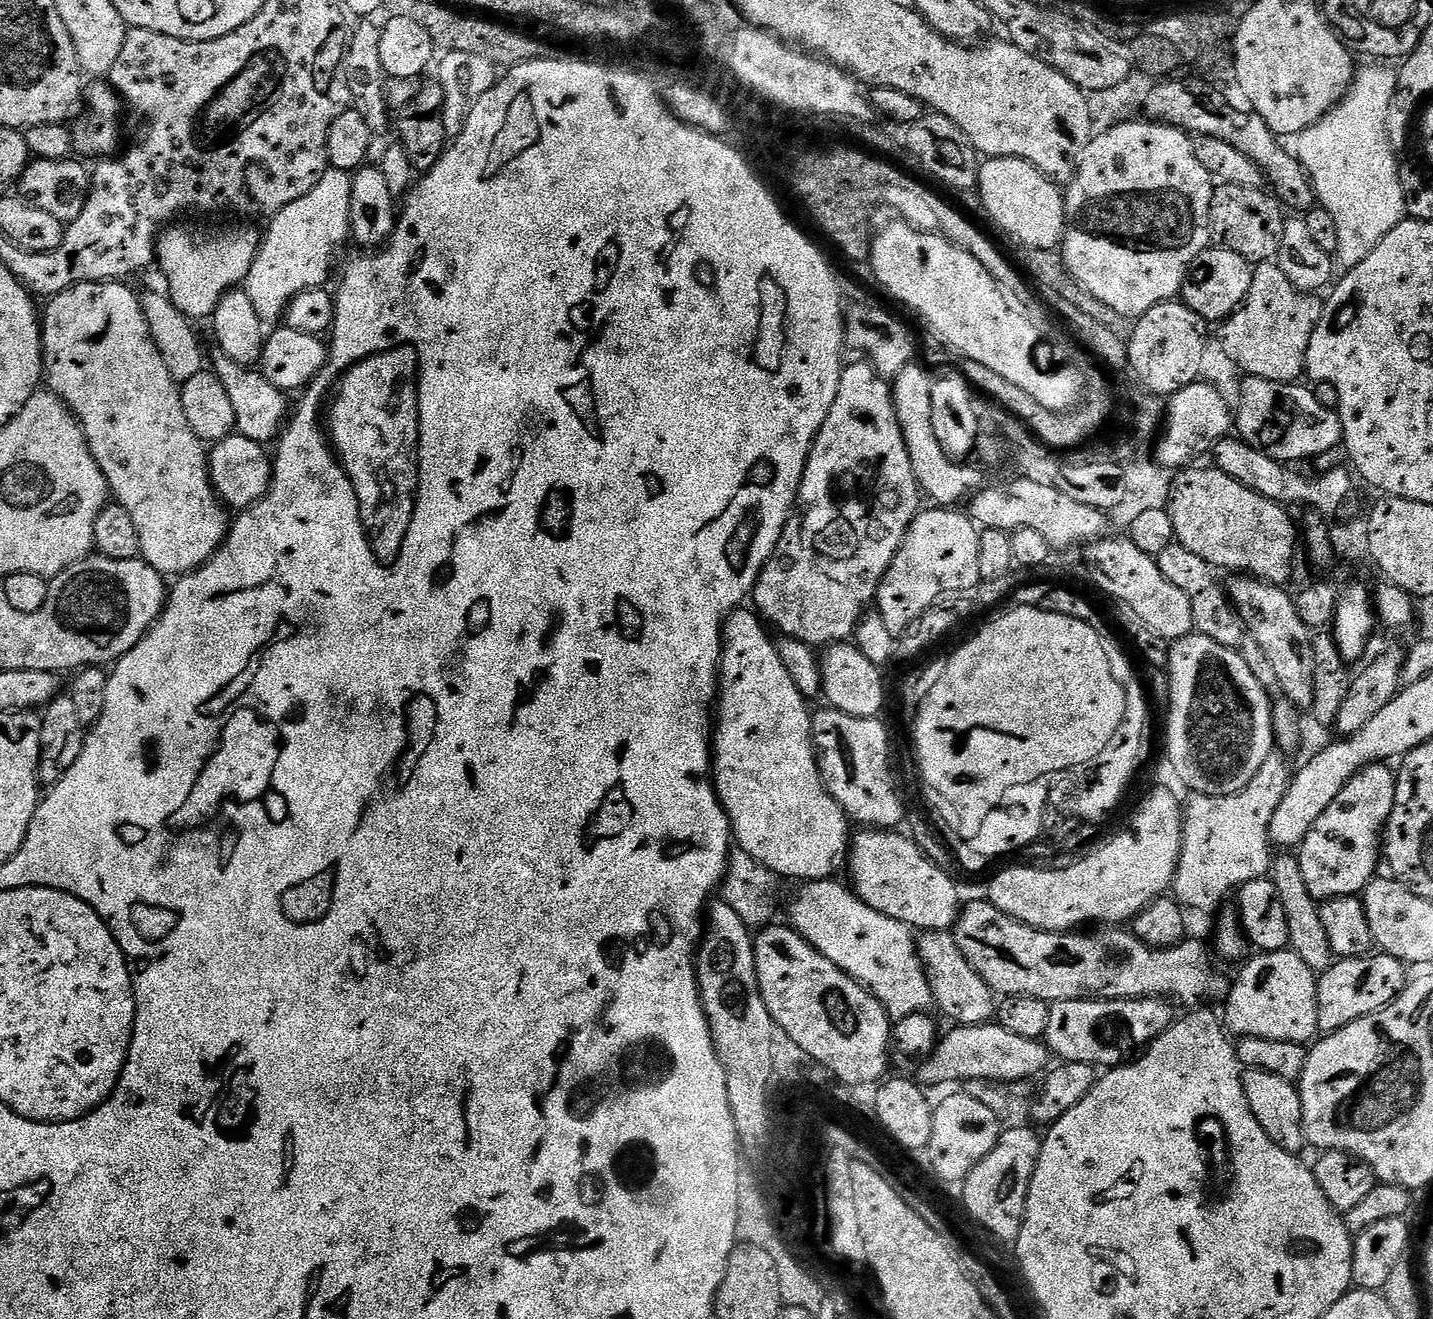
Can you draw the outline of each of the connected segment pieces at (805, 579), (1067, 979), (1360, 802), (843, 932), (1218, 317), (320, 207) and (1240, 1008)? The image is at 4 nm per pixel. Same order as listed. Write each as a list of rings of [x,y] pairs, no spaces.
[[[867,362],[860,364],[849,363],[841,371],[840,385],[838,386],[838,398],[834,398],[834,406],[830,406],[830,414],[826,414],[826,422],[822,422],[820,433],[816,435],[816,441],[812,444],[812,449],[808,455],[808,461],[804,467],[804,477],[800,483],[800,495],[797,499],[792,515],[789,516],[786,526],[782,530],[782,538],[774,550],[774,554],[766,562],[766,566],[760,572],[760,577],[756,580],[756,587],[752,590],[750,597],[755,611],[773,629],[777,628],[780,636],[798,638],[798,642],[804,642],[813,646],[831,646],[847,641],[856,631],[856,623],[861,616],[869,611],[870,605],[875,601],[876,591],[880,588],[882,578],[894,562],[896,551],[902,546],[914,518],[922,510],[922,493],[920,485],[916,483],[916,475],[910,462],[908,447],[904,441],[904,435],[900,429],[900,423],[896,417],[896,405],[894,403],[894,392],[889,381],[884,380],[872,369],[872,365]]]
[[[980,898],[973,904],[965,903],[954,925],[954,935],[962,954],[978,970],[978,974],[992,987],[993,993],[1001,997],[1029,996],[1049,1002],[1058,1000],[1143,1000],[1145,998],[1167,998],[1181,1000],[1188,1006],[1196,1006],[1208,995],[1216,996],[1225,991],[1226,980],[1216,973],[1212,965],[1213,953],[1200,940],[1185,938],[1174,948],[1151,948],[1142,943],[1135,934],[1125,930],[1121,936],[1104,936],[1104,940],[1091,940],[1085,934],[1080,940],[1064,940],[1064,932],[1041,932],[1013,920],[998,910],[987,899]]]
[[[1387,763],[1367,764],[1354,778],[1345,782],[1342,794],[1322,810],[1322,818],[1310,826],[1310,834],[1298,845],[1302,879],[1316,901],[1343,896],[1360,896],[1371,880],[1377,879],[1376,867],[1382,864],[1382,833],[1394,810],[1396,772]]]
[[[836,878],[807,881],[792,900],[791,927],[806,938],[814,950],[830,958],[834,966],[878,997],[889,1017],[928,1012],[933,1007],[932,991],[916,952],[917,937],[913,929],[874,910],[862,902],[847,883],[838,881]]]
[[[1209,246],[1198,254],[1198,258],[1194,258],[1194,262],[1190,262],[1184,272],[1179,299],[1205,322],[1223,322],[1243,304],[1250,290],[1253,271],[1253,265],[1242,258],[1242,254],[1234,254],[1234,250],[1223,246]]]
[[[329,167],[314,190],[302,194],[290,206],[271,217],[268,233],[263,233],[260,249],[250,266],[250,274],[242,285],[242,291],[254,302],[261,320],[279,321],[292,299],[302,290],[325,287],[332,272],[332,259],[336,247],[349,239],[350,190],[352,176]]]
[[[1291,950],[1254,956],[1243,965],[1240,977],[1233,984],[1231,981],[1227,989],[1228,1005],[1222,1011],[1225,1029],[1236,1038],[1274,1038],[1278,1042],[1302,1045],[1315,1041],[1320,1032],[1317,973]]]

